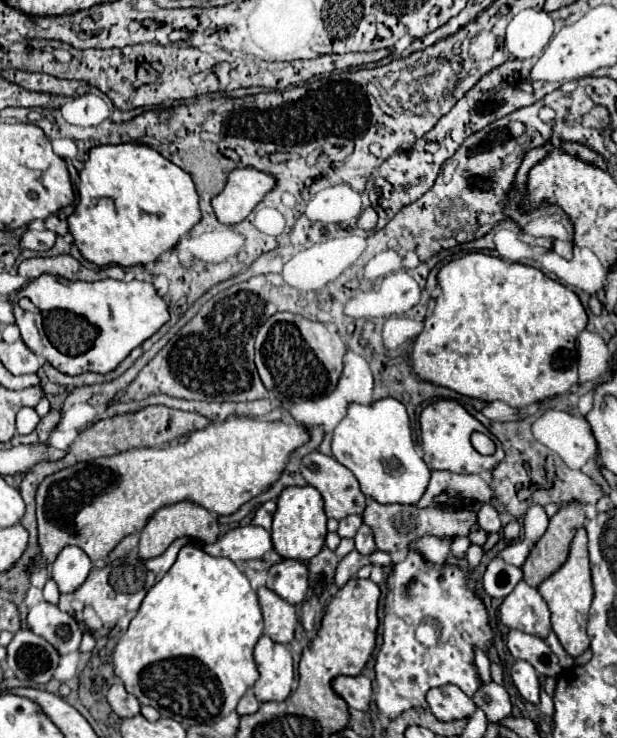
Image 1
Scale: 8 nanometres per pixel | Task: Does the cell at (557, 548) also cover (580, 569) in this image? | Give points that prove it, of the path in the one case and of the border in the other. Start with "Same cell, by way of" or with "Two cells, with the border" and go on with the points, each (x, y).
Two cells, with the border (538, 589), (538, 586), (548, 576), (559, 570), (560, 566), (567, 560), (571, 541), (574, 539), (578, 528), (584, 526)

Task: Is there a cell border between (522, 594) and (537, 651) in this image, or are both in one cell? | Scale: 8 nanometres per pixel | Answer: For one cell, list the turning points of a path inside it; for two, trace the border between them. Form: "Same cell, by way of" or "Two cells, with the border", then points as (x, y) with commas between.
Two cells, with the border (510, 629), (521, 630), (522, 632), (526, 632), (526, 634), (533, 634), (534, 636), (538, 636), (538, 638), (544, 639)

